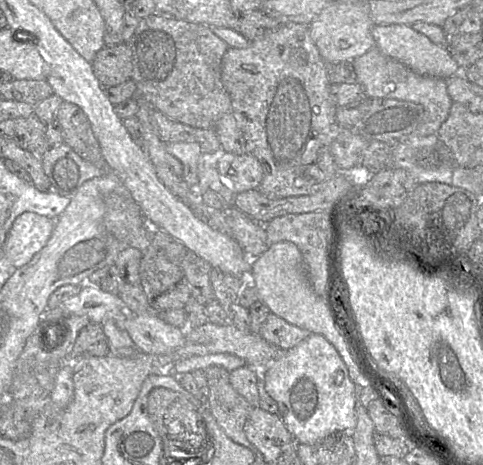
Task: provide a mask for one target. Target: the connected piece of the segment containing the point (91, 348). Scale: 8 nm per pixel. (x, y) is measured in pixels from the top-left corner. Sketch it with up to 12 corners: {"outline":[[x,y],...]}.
{"outline":[[101,324],[80,331],[68,362],[111,355]]}

